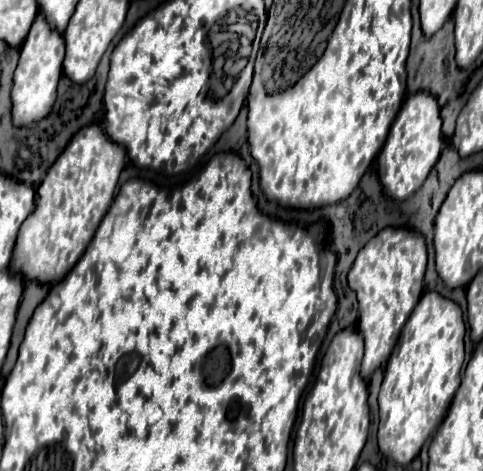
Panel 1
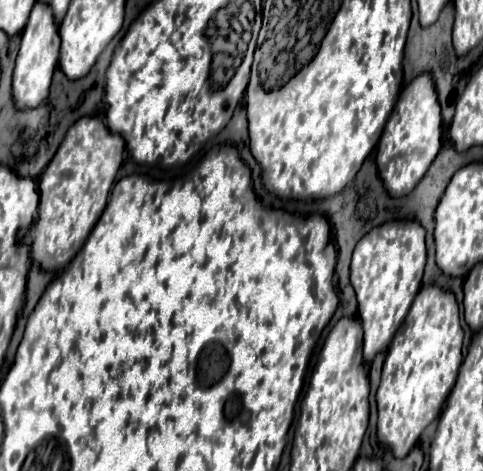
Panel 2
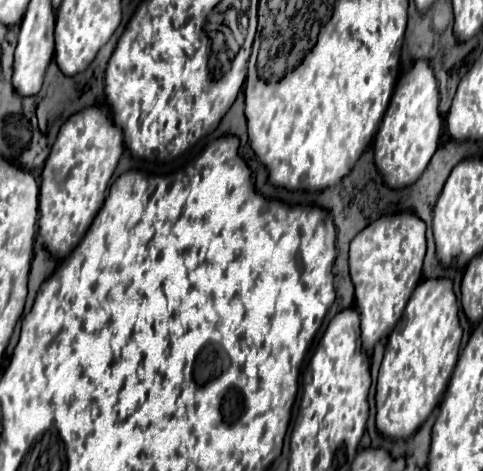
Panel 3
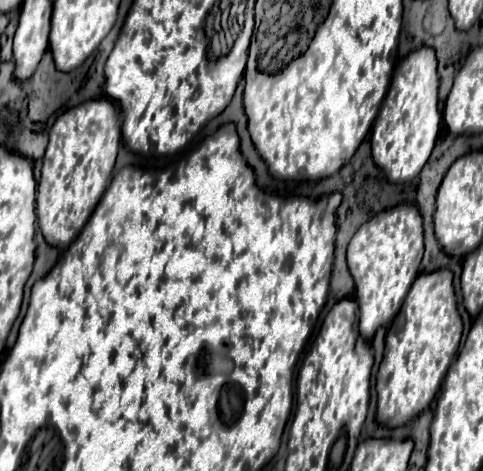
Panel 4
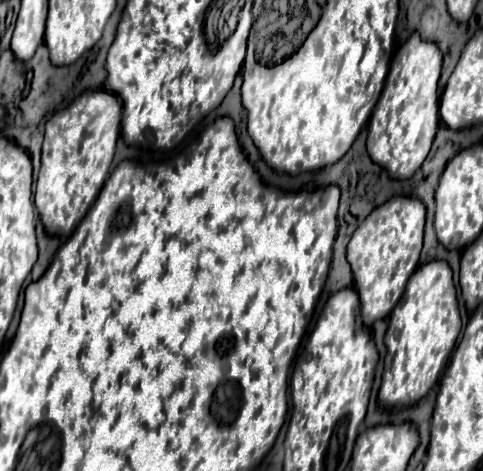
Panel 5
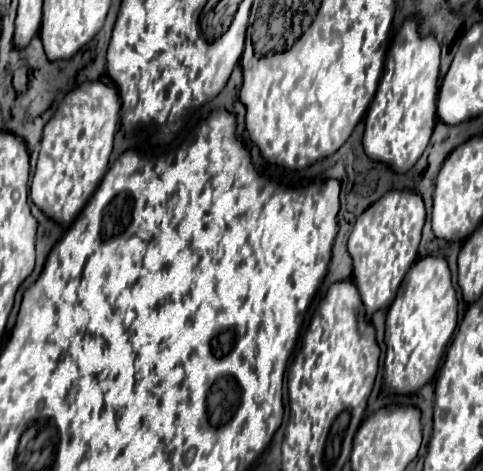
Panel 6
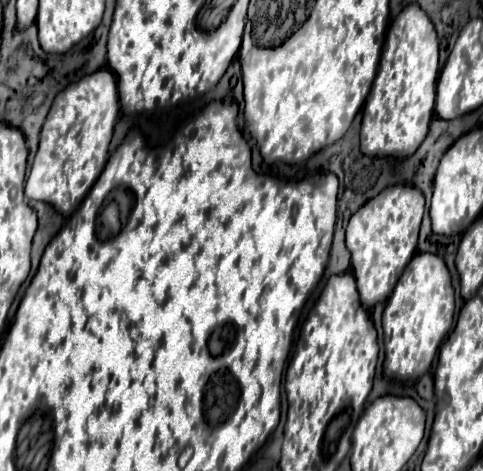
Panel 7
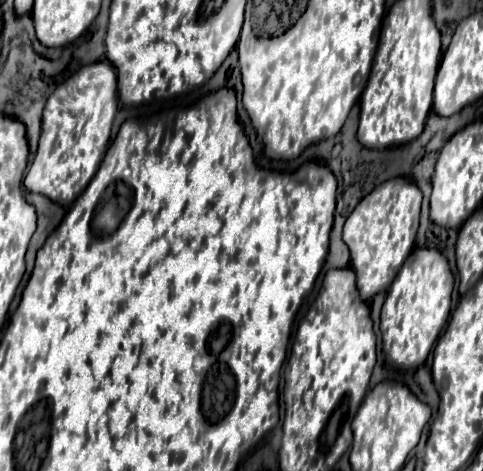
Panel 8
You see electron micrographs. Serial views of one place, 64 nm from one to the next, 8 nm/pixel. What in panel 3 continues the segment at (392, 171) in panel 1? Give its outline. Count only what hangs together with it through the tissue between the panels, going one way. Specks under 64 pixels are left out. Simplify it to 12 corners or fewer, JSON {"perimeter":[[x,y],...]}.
{"perimeter":[[430,60],[396,82],[374,138],[390,188],[416,182],[442,134]]}

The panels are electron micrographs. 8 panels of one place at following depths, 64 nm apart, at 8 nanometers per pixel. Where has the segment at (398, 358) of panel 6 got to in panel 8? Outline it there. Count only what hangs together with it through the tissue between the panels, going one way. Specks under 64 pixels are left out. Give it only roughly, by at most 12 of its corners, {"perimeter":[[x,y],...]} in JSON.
{"perimeter":[[416,248],[382,306],[396,368],[418,368],[450,316],[446,256]]}

